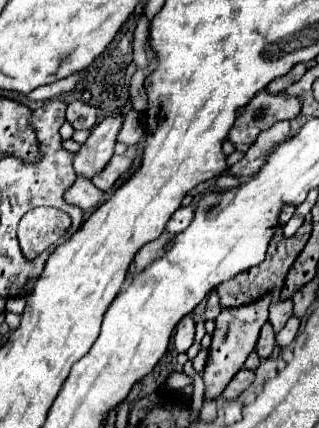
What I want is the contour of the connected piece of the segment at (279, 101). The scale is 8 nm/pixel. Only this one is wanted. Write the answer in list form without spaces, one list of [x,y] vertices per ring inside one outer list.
[[[258,92],[238,114],[238,120],[228,132],[228,140],[238,152],[246,152],[262,130],[270,128],[278,120],[292,120],[298,112],[298,98]]]

